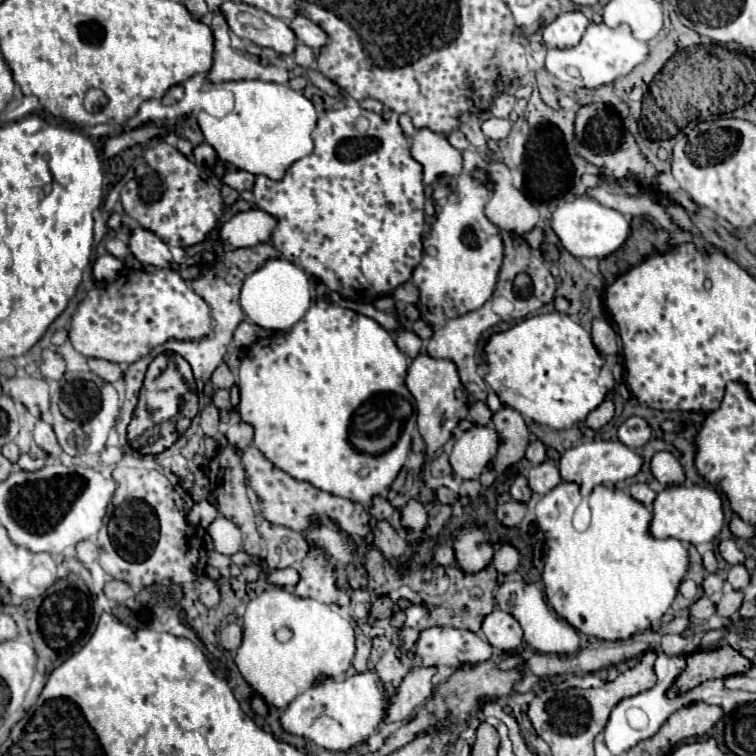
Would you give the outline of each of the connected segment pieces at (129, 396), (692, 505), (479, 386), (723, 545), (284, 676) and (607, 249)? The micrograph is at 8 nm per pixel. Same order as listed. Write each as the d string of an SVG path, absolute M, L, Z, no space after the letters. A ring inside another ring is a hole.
M157 346L155 350L151 350L151 354L139 358L137 362L129 364L125 374L123 374L123 384L125 384L125 400L123 400L123 406L121 406L121 414L119 414L119 420L115 424L115 430L117 434L125 440L125 428L131 420L131 414L137 406L137 396L139 396L139 390L141 390L141 384L143 384L143 376L145 376L145 370L149 366L149 362L161 354L161 346Z
M679 486L679 488L665 488L657 494L653 502L653 518L651 518L651 536L655 538L679 538L691 544L703 544L715 540L719 530L723 528L725 516L721 506L721 496L713 488L701 486Z
M485 302L479 310L473 310L471 314L465 314L465 316L459 316L459 318L453 318L451 322L445 322L443 328L435 330L431 340L427 342L427 354L431 358L443 358L443 360L451 360L455 366L457 366L457 372L459 372L459 378L469 394L471 400L481 400L485 402L487 400L487 384L485 380L477 374L477 362L475 362L475 350L477 350L477 342L481 338L481 334L495 326L497 322L501 322L501 316L497 316L493 310L491 310L491 304Z
M721 540L719 542L719 554L729 564L743 564L745 562L745 554L735 546L733 540Z
M275 586L273 590L265 590L247 604L247 610L241 618L241 626L243 626L243 642L233 662L237 664L241 676L249 682L249 686L277 710L287 708L303 690L309 690L319 678L343 680L351 672L351 660L355 656L355 632L351 622L345 620L333 606L327 606L311 598L299 598L287 592L285 588ZM281 626L291 632L291 638L287 642L281 642L275 636L277 630L281 630Z
M587 196L557 206L555 212L551 214L551 228L559 236L565 250L569 250L577 258L585 256L603 260L605 256L613 254L629 236L629 222L617 210L601 206L597 200Z

